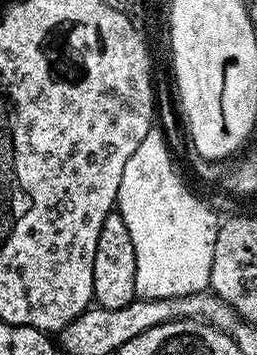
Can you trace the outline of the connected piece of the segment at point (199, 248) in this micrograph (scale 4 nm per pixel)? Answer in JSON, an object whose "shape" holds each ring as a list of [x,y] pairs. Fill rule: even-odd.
{"shape":[[[151,129],[136,145],[136,153],[128,157],[124,177],[120,177],[116,211],[124,217],[124,225],[132,233],[132,245],[136,245],[137,298],[184,297],[209,288],[220,219],[174,172],[166,139],[158,129]]]}

